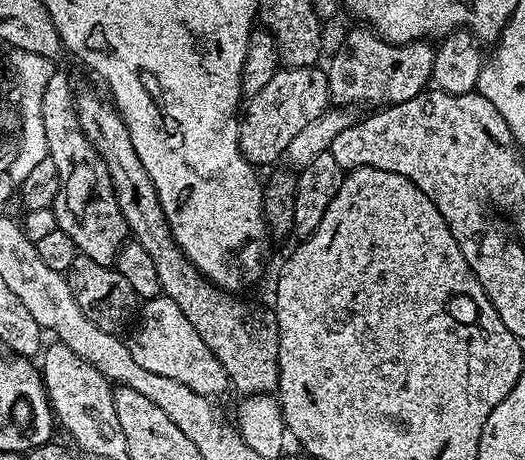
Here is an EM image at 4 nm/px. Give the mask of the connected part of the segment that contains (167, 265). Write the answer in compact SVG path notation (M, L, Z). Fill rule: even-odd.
M79 88L74 95L74 110L84 135L100 155L112 179L116 201L126 220L129 236L138 241L144 251L148 251L156 266L162 293L170 297L188 317L204 343L223 365L229 384L234 389L238 388L242 395L273 394L280 379L280 331L273 308L257 309L241 301L238 298L241 296L214 284L186 258L168 227L156 187L148 171L144 171L144 163L140 163L136 147L132 147L132 135L128 135L124 119L113 104L103 97L94 89Z

